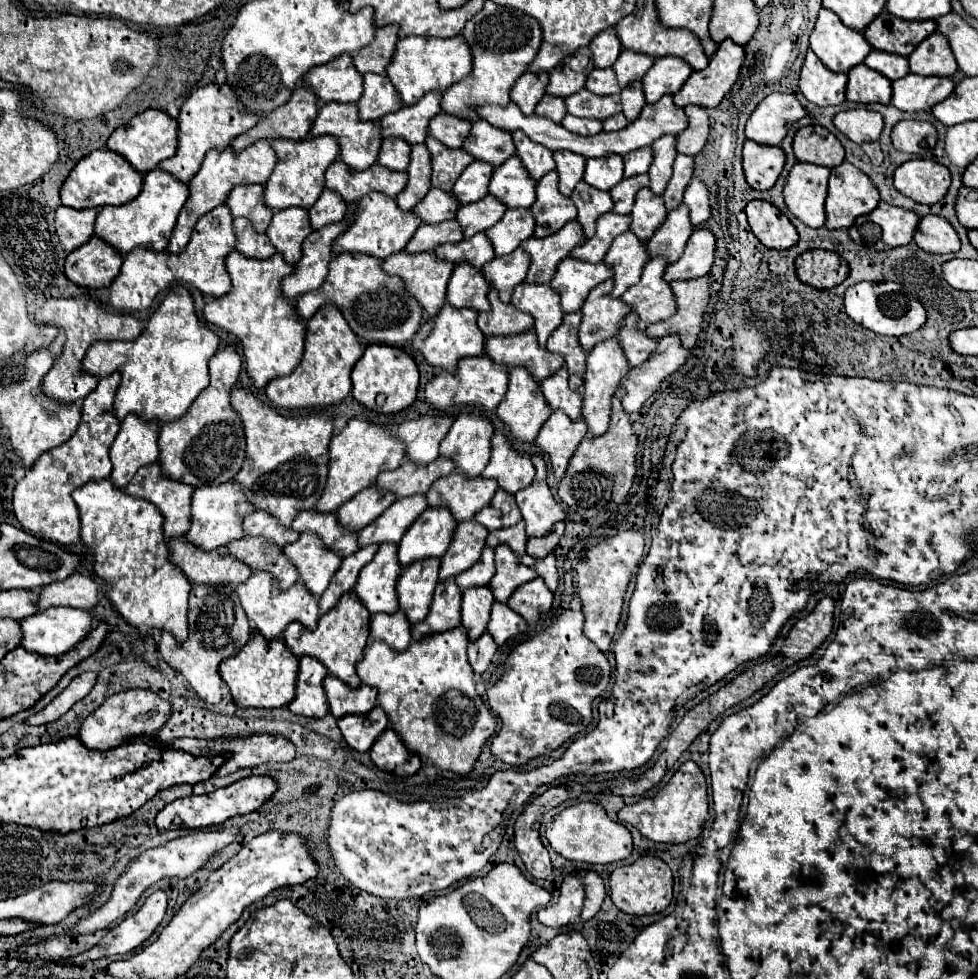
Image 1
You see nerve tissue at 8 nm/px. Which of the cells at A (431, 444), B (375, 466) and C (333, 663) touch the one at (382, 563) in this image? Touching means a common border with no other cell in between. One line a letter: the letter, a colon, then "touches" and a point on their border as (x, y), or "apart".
A: apart
B: apart
C: touches (362, 602)

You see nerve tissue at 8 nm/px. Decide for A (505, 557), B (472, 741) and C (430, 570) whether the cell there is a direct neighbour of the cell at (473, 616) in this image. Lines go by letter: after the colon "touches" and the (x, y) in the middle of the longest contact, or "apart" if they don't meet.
A: touches (491, 592)
B: touches (466, 631)
C: apart

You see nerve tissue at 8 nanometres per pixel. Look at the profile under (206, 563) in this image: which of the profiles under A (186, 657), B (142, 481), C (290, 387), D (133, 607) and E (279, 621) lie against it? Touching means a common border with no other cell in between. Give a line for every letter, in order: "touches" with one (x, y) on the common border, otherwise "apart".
A: touches (215, 584)
B: touches (175, 537)
C: apart
D: touches (175, 564)
E: touches (246, 579)

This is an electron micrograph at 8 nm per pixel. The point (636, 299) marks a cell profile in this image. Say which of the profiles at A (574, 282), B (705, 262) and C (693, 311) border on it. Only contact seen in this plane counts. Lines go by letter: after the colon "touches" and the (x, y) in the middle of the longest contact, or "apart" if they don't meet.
A: apart
B: touches (663, 274)
C: touches (673, 314)

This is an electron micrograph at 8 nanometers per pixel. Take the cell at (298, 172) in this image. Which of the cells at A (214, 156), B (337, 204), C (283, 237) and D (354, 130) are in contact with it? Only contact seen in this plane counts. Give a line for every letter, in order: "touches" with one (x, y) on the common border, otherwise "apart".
A: touches (276, 160)
B: touches (317, 198)
C: touches (292, 206)
D: touches (331, 137)

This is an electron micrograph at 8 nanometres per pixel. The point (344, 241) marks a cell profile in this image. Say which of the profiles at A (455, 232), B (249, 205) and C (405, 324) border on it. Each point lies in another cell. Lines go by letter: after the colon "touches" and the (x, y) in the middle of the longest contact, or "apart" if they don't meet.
A: touches (412, 236)
B: apart
C: touches (360, 253)

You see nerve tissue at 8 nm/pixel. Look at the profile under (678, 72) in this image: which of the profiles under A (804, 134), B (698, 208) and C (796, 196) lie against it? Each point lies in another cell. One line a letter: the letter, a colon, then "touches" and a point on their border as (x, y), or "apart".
A: apart
B: apart
C: apart

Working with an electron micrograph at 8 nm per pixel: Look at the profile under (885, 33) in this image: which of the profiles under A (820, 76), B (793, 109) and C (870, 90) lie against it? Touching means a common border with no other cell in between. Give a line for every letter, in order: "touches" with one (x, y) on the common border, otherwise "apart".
A: apart
B: apart
C: apart

